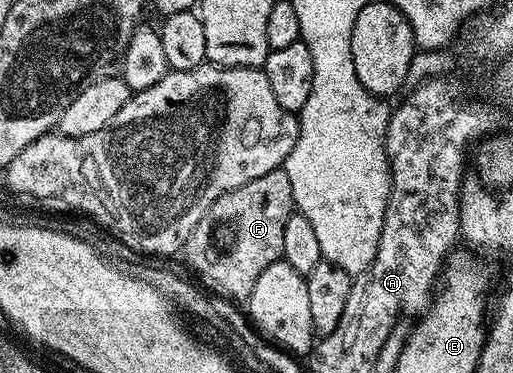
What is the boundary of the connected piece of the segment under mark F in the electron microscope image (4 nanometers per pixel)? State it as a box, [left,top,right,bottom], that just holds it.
[185,168,295,304]

